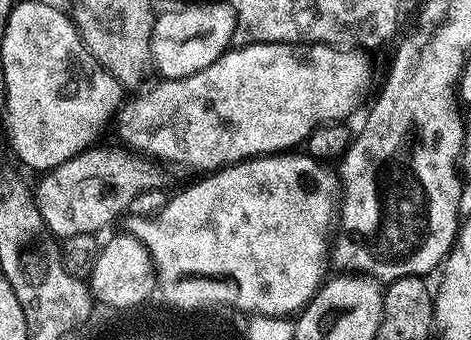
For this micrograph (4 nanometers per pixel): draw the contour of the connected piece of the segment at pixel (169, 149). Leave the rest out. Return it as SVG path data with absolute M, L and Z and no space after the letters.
M258 42L252 46L228 48L215 63L210 64L204 71L181 79L159 80L152 90L137 95L135 102L124 101L117 114L119 138L124 142L120 143L136 155L146 156L151 160L160 158L163 162L172 162L173 165L184 166L187 170L203 170L199 172L214 172L223 169L224 166L232 166L235 162L245 162L248 158L290 151L298 147L295 146L298 142L299 145L306 143L307 137L316 126L322 126L324 122L346 119L346 114L354 112L355 105L362 100L363 92L367 88L367 58L366 53L358 50L336 50L333 46L301 42Z

